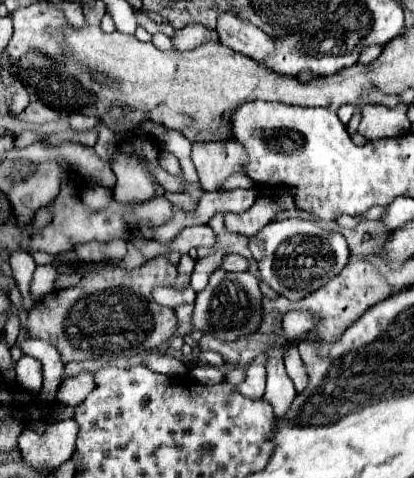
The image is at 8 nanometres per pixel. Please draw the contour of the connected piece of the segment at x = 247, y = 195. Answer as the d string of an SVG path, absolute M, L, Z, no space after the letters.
M216 190L206 192L194 210L194 224L208 224L216 212L242 214L256 202L254 190Z

